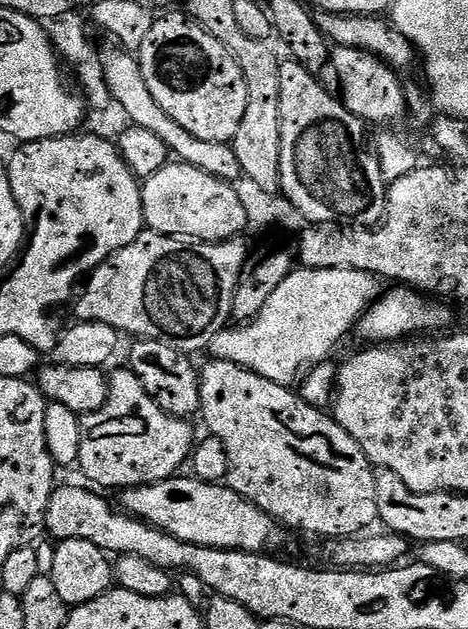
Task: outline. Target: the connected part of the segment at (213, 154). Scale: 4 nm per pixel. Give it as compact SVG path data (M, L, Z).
M119 45L113 46L103 47L100 59L103 63L107 85L109 85L113 97L126 108L132 124L139 128L150 129L151 133L162 138L163 143L169 147L170 152L180 162L189 163L208 175L224 179L225 182L234 182L239 179L242 176L241 166L233 147L223 142L202 141L194 134L188 133L177 121L168 117L163 109L159 109L158 102L151 96L151 91L143 78L140 60L126 48Z

